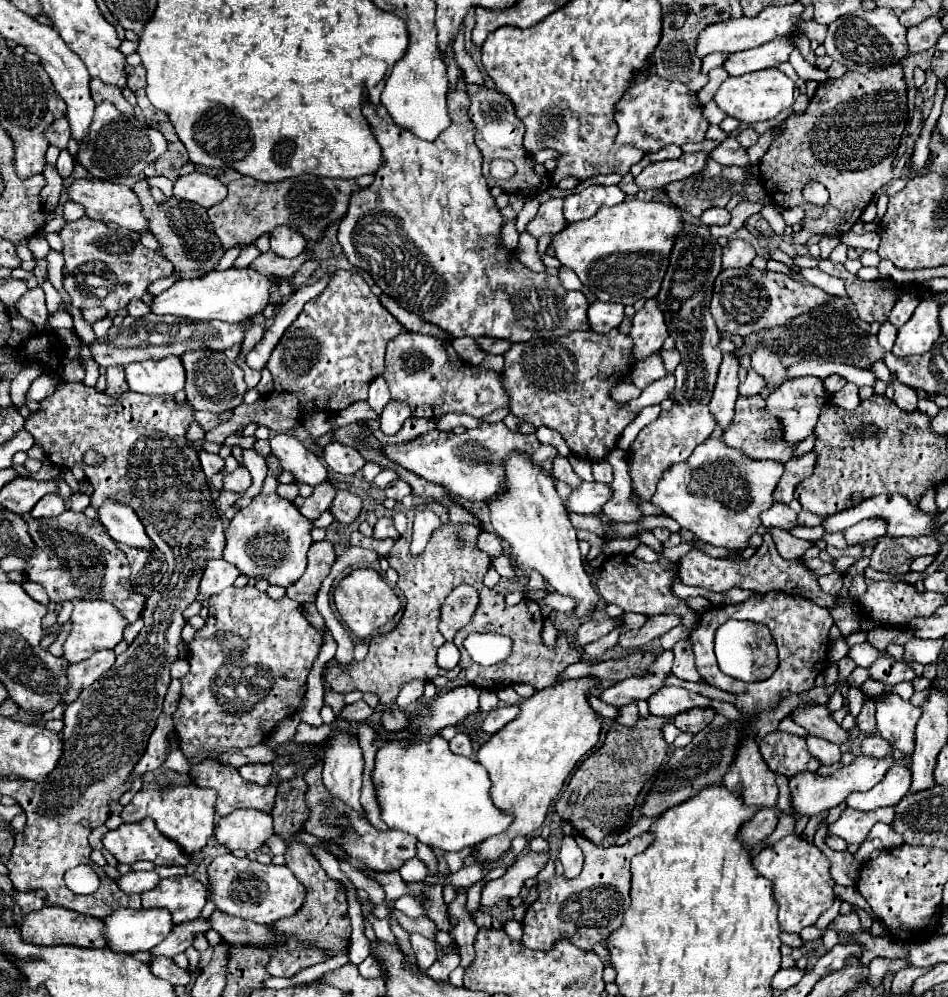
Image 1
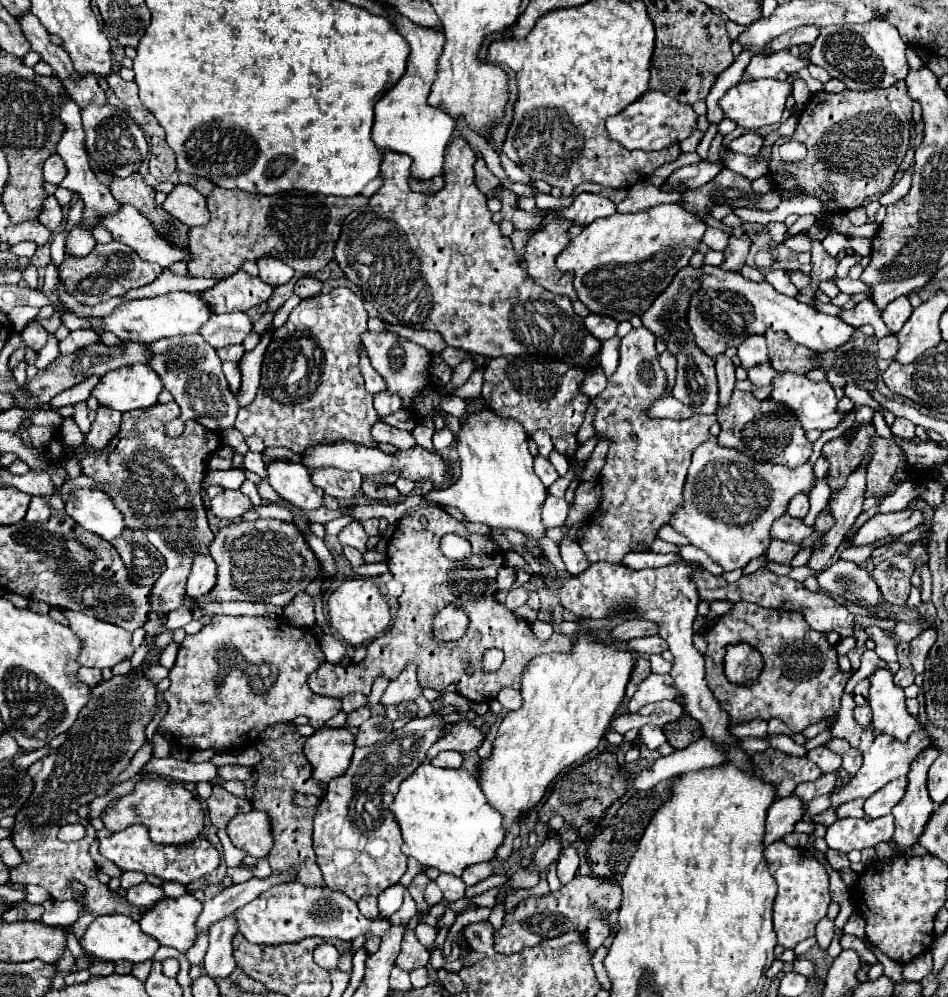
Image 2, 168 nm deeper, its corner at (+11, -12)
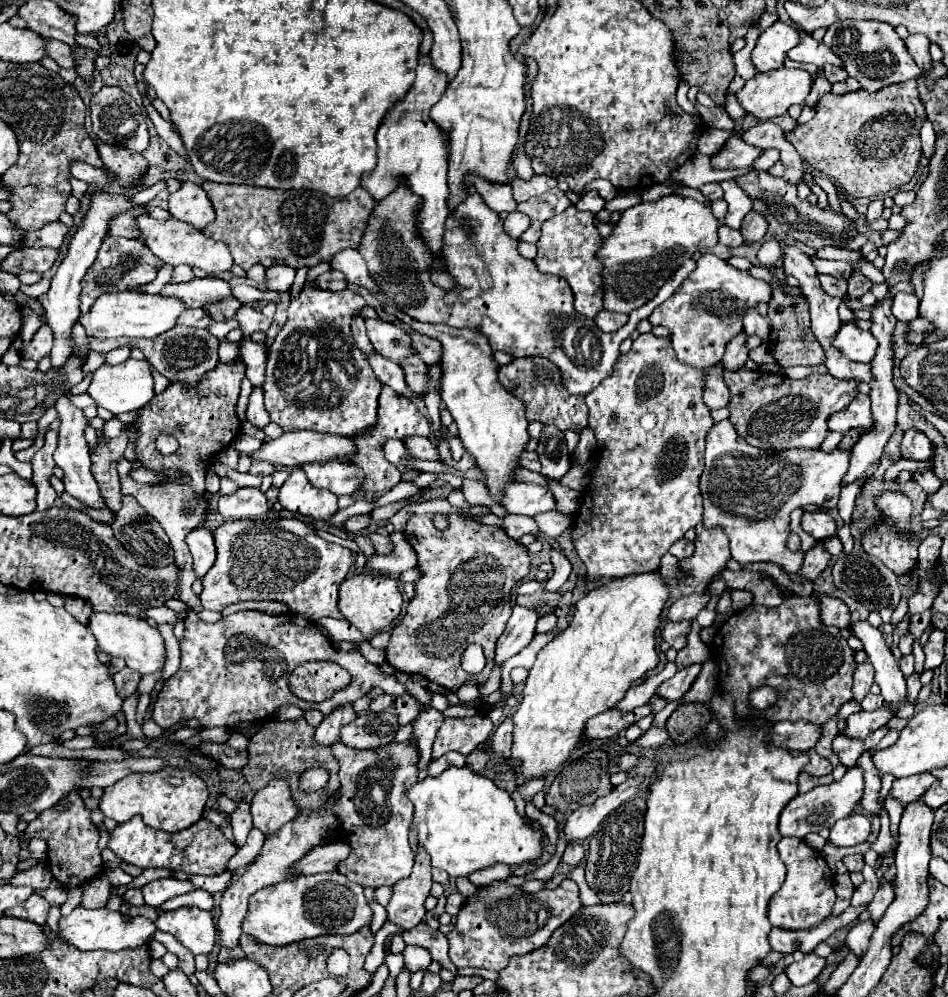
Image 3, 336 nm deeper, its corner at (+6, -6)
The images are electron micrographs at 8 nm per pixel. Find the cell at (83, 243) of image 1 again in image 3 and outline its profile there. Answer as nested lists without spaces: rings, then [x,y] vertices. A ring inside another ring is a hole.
[[[115,236],[105,238],[103,246],[99,248],[97,260],[93,262],[93,266],[85,274],[85,280],[81,282],[83,284],[83,292],[81,292],[81,310],[83,310],[83,314],[105,292],[135,290],[143,284],[149,284],[151,280],[155,280],[157,270],[161,266],[163,266],[163,262],[157,260],[157,256],[153,256],[153,252],[149,252],[149,248],[145,248],[143,242],[129,240],[129,238],[115,238]]]

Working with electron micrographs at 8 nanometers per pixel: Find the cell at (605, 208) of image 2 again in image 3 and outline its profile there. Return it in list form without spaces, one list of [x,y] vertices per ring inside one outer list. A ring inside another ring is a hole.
[[[589,190],[589,192],[585,192],[585,194],[579,198],[579,202],[577,202],[575,206],[577,206],[577,210],[589,210],[589,212],[597,214],[599,210],[603,210],[605,200],[603,200],[595,190]]]

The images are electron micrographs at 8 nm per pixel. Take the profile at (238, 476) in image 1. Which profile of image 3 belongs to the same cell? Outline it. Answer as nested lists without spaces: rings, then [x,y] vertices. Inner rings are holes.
[[[239,488],[231,496],[219,496],[219,514],[225,520],[259,518],[269,512],[267,498],[257,488]]]

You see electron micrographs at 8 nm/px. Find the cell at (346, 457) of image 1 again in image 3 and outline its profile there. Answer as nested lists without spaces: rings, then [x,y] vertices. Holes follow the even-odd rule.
[[[331,460],[329,464],[303,464],[301,468],[313,486],[327,488],[337,496],[353,494],[363,482],[363,472],[355,464]]]

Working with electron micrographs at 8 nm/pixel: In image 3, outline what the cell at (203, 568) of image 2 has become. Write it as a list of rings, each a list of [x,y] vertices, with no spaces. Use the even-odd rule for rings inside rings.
[[[195,528],[193,532],[189,532],[189,536],[185,538],[189,552],[193,556],[193,568],[197,578],[203,578],[207,574],[207,570],[213,566],[215,562],[215,542],[213,542],[213,534],[207,528]]]

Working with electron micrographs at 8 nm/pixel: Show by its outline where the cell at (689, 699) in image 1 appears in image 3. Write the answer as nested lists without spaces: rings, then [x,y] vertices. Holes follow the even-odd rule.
[[[639,706],[629,714],[619,712],[617,708],[609,710],[609,712],[601,712],[597,716],[593,716],[591,720],[587,720],[585,724],[585,736],[587,738],[615,738],[619,732],[623,732],[625,728],[629,728],[631,724],[635,724],[639,718],[651,714],[651,706]]]

